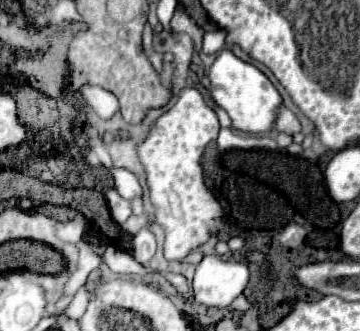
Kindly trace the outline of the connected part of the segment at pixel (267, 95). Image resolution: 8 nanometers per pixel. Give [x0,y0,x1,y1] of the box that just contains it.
[208,48,282,134]

